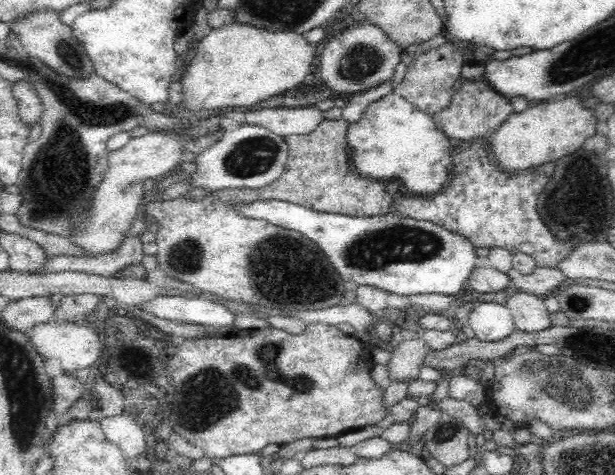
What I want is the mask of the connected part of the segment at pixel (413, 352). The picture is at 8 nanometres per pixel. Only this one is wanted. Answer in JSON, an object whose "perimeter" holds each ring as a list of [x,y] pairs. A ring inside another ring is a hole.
{"perimeter":[[[423,337],[403,340],[391,353],[388,363],[388,378],[391,382],[411,383],[419,377],[419,370],[424,366],[426,353]]]}

